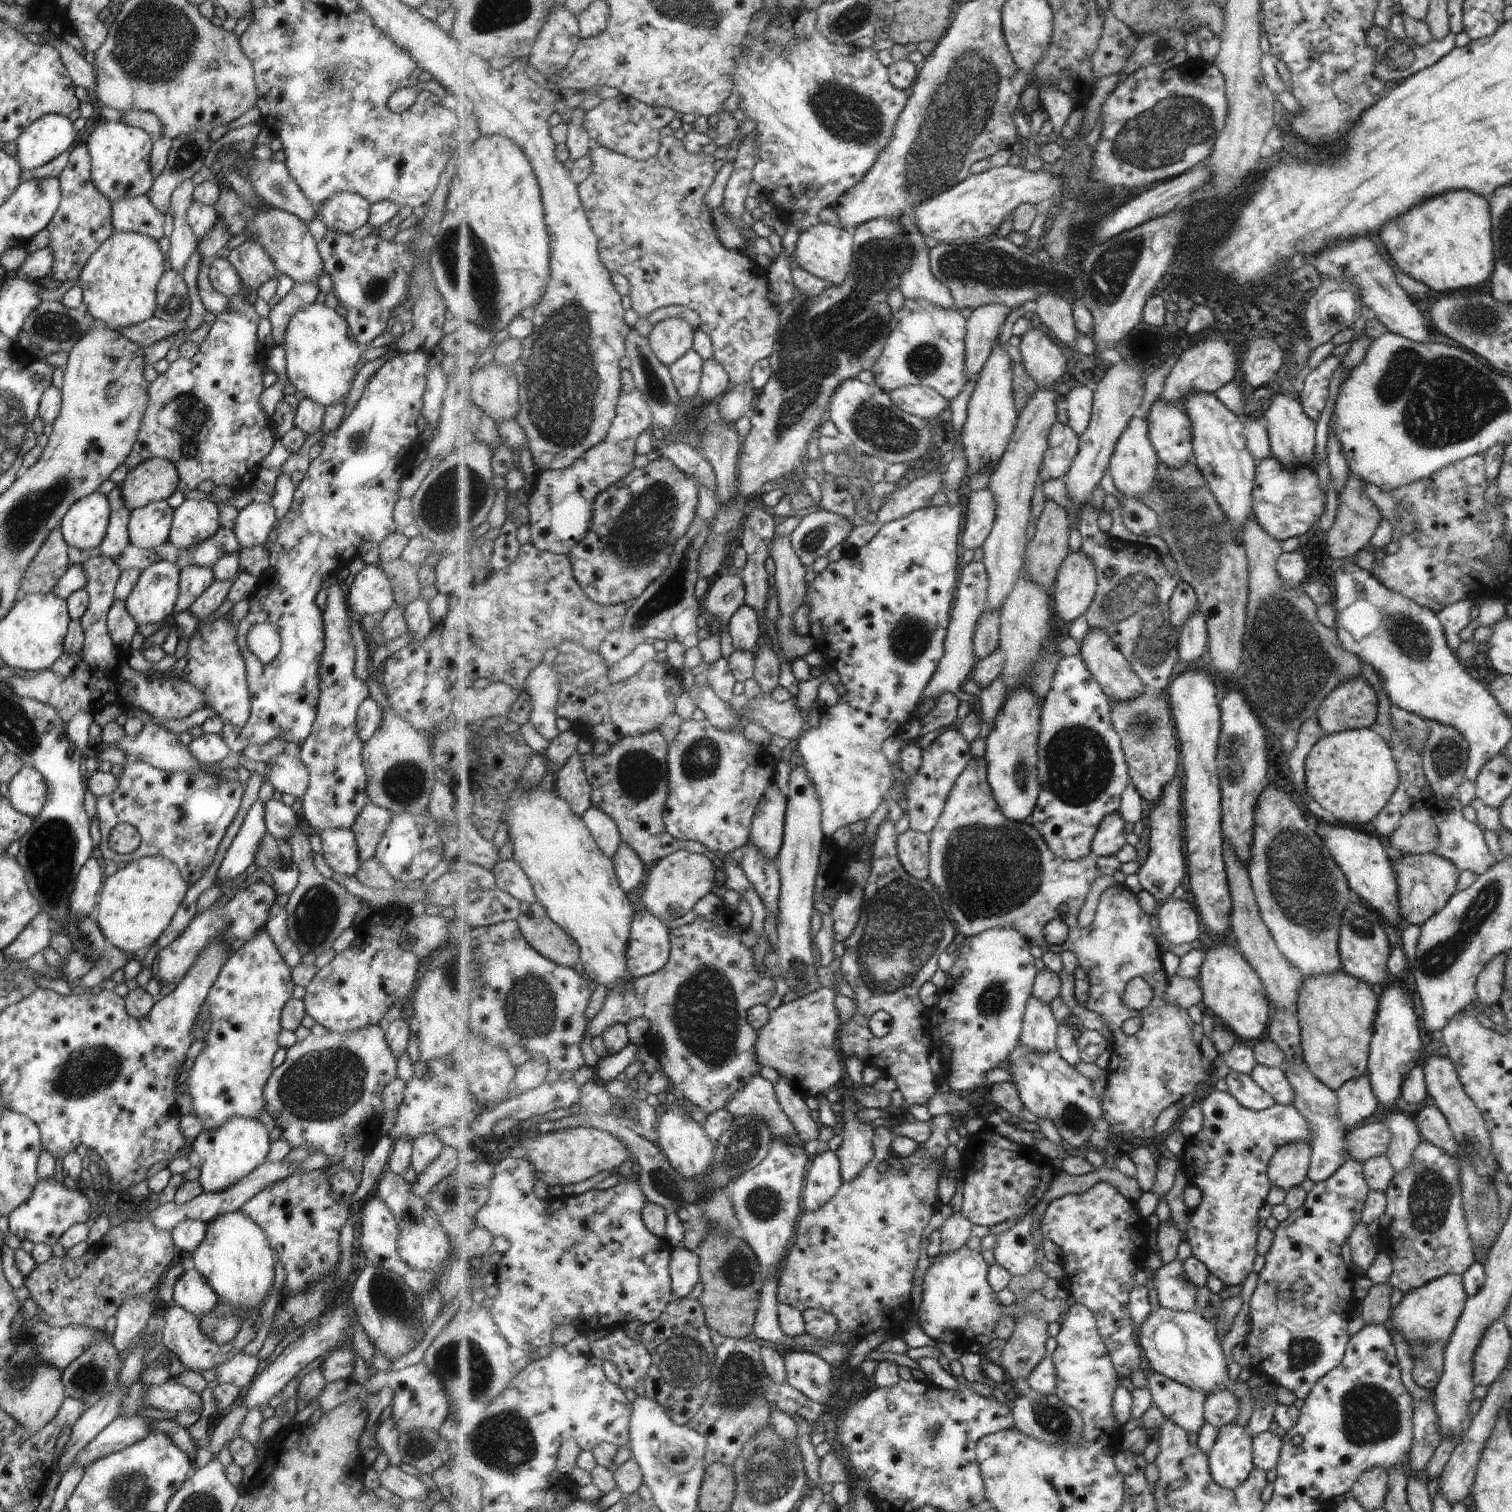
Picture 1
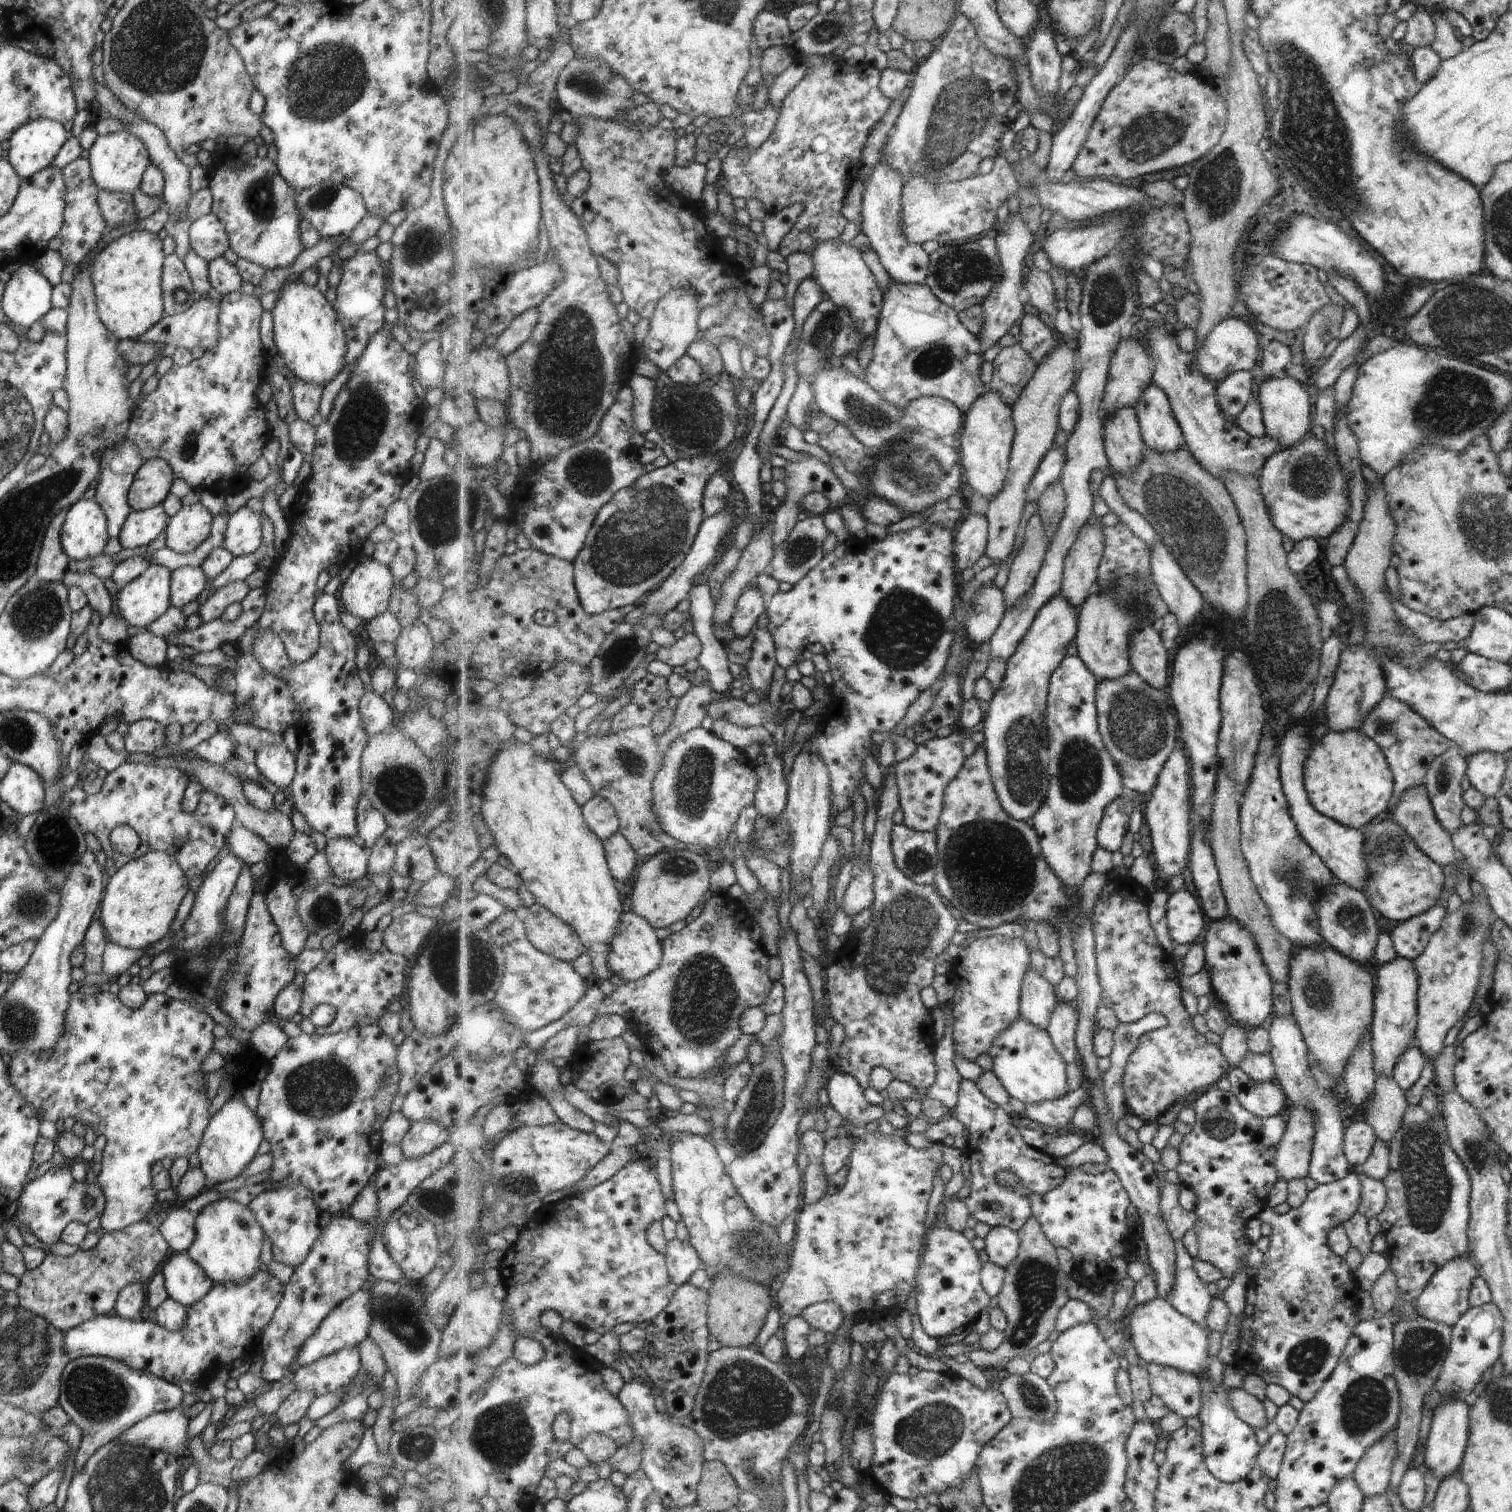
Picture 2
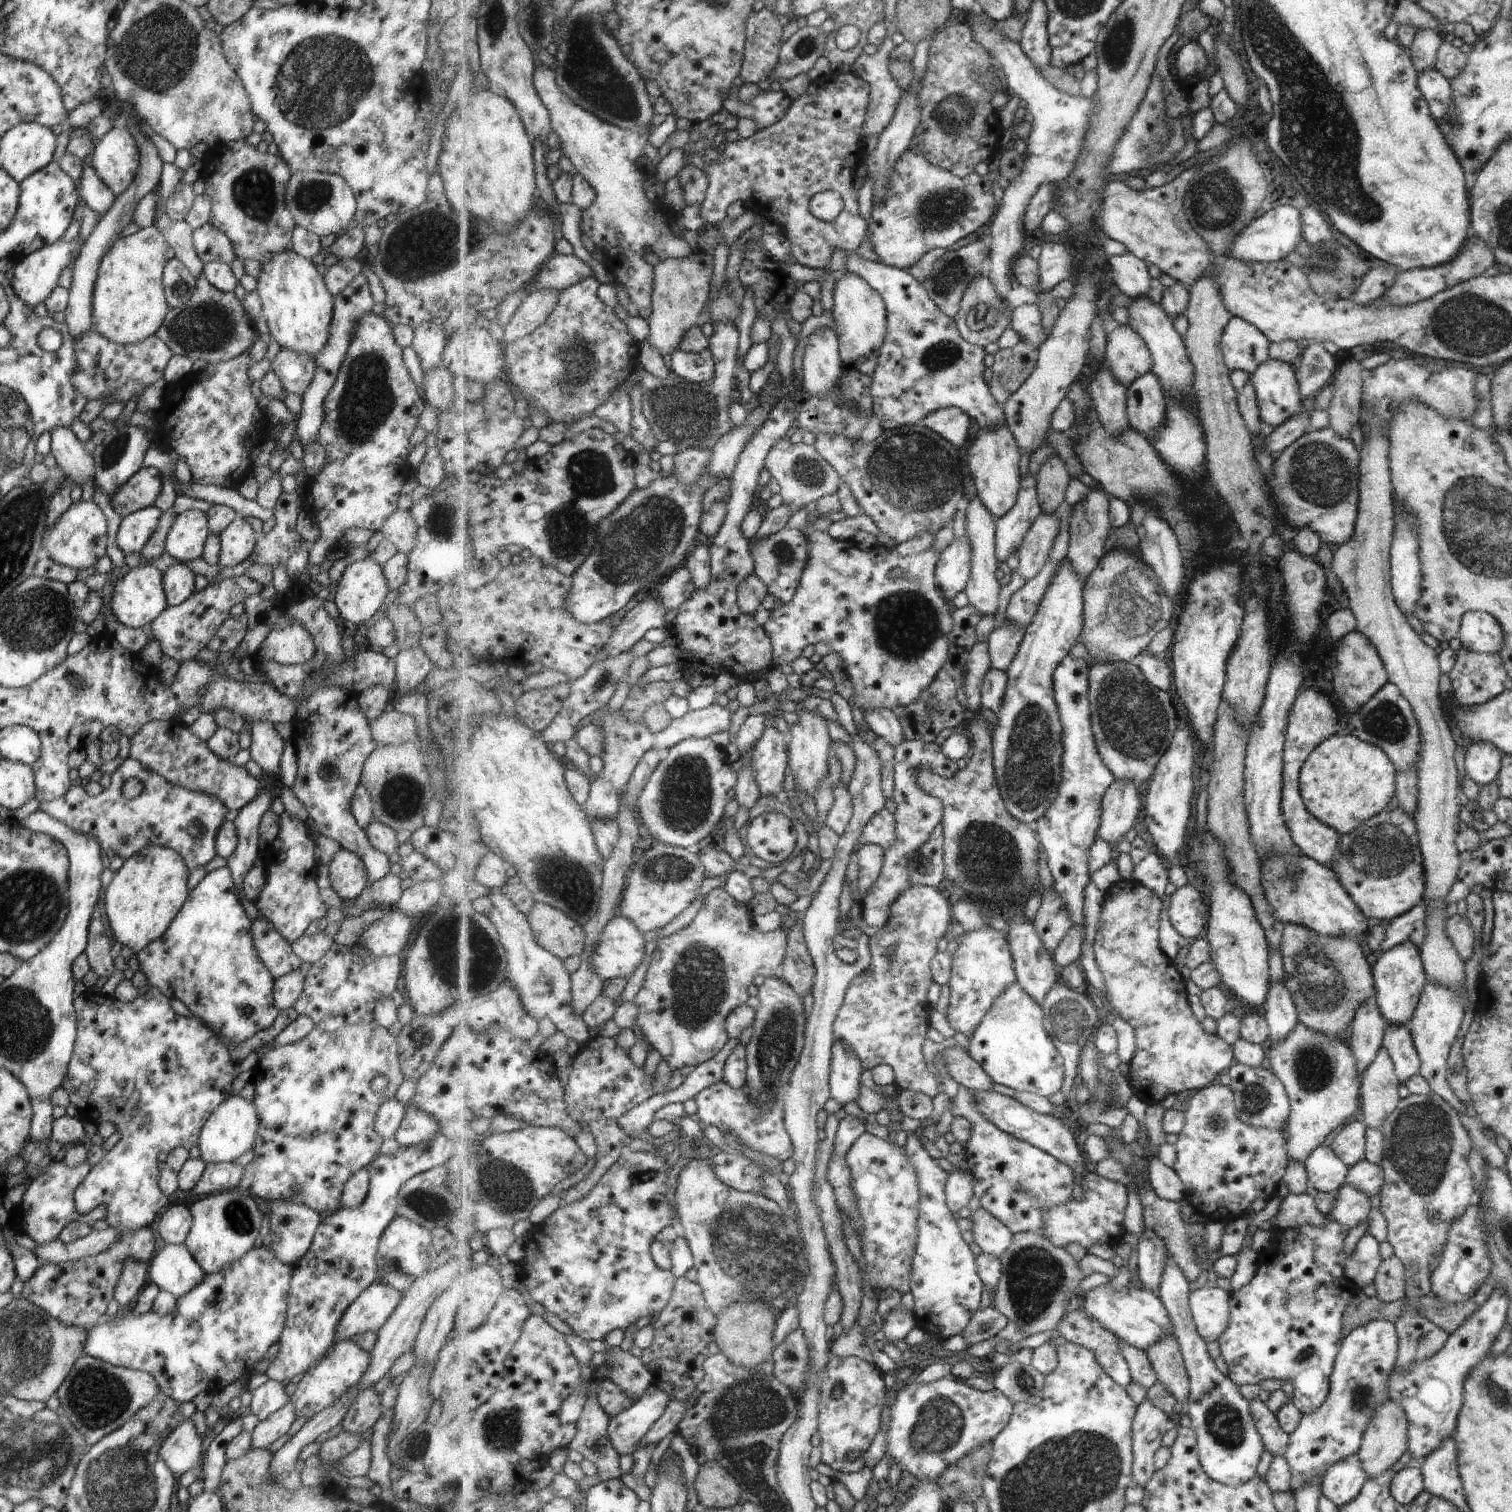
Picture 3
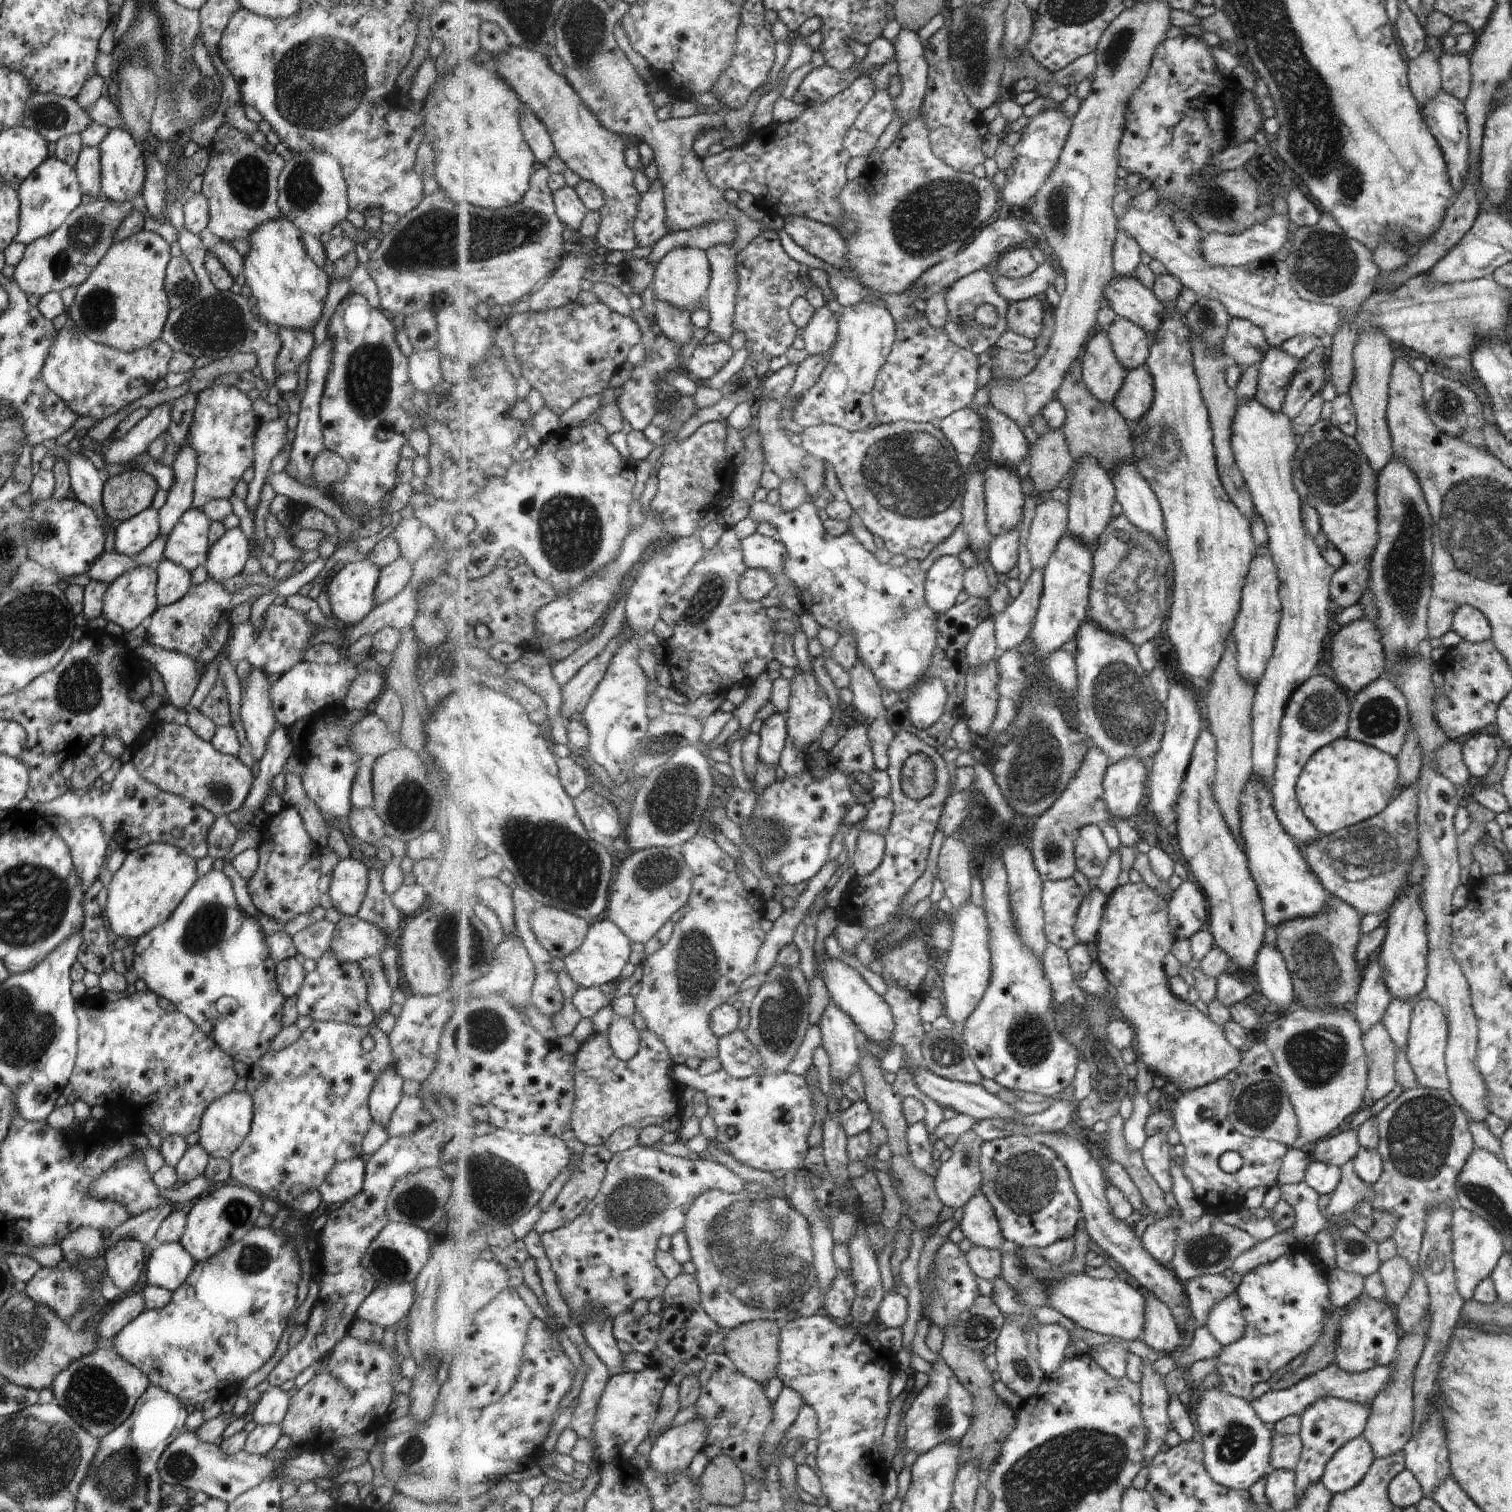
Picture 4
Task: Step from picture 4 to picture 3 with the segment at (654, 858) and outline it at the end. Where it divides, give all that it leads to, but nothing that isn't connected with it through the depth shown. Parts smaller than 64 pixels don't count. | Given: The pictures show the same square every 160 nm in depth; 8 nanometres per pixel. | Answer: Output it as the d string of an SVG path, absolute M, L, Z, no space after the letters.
M655 842L637 857L630 875L627 877L623 896L620 902L620 915L630 918L643 932L653 932L657 928L665 928L675 916L679 916L683 910L687 910L701 888L706 874L700 856L694 849L684 849L662 842Z

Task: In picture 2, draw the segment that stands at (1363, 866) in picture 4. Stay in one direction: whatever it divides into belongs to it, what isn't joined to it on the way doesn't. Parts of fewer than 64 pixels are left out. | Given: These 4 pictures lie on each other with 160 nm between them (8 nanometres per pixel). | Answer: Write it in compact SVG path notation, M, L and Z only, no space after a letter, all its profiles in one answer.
M1375 819L1361 828L1362 852L1368 875L1362 888L1365 900L1387 920L1403 922L1425 912L1437 900L1442 868L1435 864L1393 819Z

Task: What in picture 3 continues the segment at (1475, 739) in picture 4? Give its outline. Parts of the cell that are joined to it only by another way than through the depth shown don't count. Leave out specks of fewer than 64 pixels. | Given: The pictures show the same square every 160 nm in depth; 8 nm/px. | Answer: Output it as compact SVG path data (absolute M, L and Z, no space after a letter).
M1489 742L1469 743L1465 752L1465 775L1479 786L1493 782L1498 776L1502 756Z

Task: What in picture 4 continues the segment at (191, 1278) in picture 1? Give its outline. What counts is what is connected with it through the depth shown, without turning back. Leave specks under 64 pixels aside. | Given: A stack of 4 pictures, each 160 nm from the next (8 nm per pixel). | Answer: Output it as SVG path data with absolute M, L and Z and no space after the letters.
M177 1240L159 1243L145 1262L145 1282L173 1292L193 1268L194 1260Z

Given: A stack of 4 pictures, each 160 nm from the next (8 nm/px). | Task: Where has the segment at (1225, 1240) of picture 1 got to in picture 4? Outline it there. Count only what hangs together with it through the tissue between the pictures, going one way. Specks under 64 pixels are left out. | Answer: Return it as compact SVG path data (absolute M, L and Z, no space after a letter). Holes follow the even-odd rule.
M1227 1078L1219 1079L1218 1081L1212 1082L1211 1084L1197 1087L1194 1089L1189 1089L1186 1091L1182 1091L1182 1093L1176 1098L1175 1101L1175 1107L1173 1110L1173 1117L1174 1117L1174 1124L1177 1129L1177 1131L1180 1134L1180 1142L1183 1144L1185 1148L1185 1155L1183 1156L1183 1170L1185 1173L1185 1176L1191 1181L1191 1184L1193 1185L1195 1194L1197 1195L1197 1198L1201 1201L1201 1204L1206 1208L1207 1212L1209 1212L1211 1215L1213 1212L1216 1216L1219 1216L1223 1213L1229 1213L1231 1211L1235 1210L1241 1210L1243 1209L1243 1204L1245 1202L1243 1201L1243 1196L1245 1196L1245 1192L1249 1192L1251 1188L1255 1188L1255 1186L1269 1186L1275 1178L1277 1178L1277 1175L1280 1174L1280 1164L1283 1162L1284 1154L1288 1151L1288 1148L1285 1145L1282 1145L1281 1143L1278 1143L1277 1141L1270 1141L1269 1139L1262 1139L1261 1137L1248 1137L1245 1136L1244 1133L1240 1133L1237 1129L1234 1128L1232 1121L1230 1120L1230 1115L1232 1114L1231 1111L1231 1102L1233 1098L1233 1091L1235 1088L1235 1084L1231 1084ZM1228 1150L1237 1151L1241 1156L1244 1158L1244 1165L1239 1172L1236 1173L1228 1173L1225 1172L1220 1165L1220 1158L1225 1154Z

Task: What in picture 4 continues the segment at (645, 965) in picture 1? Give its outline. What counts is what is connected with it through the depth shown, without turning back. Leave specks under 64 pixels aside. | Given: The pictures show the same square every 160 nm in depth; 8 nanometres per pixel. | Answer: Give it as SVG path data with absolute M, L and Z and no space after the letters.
M606 919L593 923L585 944L564 959L564 970L581 988L599 987L609 983L616 985L621 980L623 968L629 964L631 944L633 942L629 940L629 936L615 922Z

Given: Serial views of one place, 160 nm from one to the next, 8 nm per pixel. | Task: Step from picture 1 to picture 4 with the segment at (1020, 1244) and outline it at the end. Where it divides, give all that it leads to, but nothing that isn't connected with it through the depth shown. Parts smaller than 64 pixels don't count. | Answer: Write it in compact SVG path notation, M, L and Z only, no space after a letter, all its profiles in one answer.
M977 1193L963 1207L964 1214L959 1227L966 1238L975 1245L983 1245L992 1249L1004 1251L1007 1247L1001 1225L993 1208L992 1202L985 1193Z

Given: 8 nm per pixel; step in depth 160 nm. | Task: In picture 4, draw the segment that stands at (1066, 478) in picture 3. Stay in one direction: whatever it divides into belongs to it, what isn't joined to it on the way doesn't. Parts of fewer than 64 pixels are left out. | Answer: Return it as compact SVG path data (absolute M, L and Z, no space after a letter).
M1050 428L1030 445L1029 477L1040 493L1059 487L1059 482L1069 474L1075 460L1070 444L1062 429Z

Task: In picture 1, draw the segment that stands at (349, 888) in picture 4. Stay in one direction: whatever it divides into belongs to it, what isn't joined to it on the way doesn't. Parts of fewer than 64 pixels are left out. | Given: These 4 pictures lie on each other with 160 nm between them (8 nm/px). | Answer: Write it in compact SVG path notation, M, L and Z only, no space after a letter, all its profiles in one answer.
M325 829L319 832L321 856L332 872L347 876L359 868L358 848L350 829Z

